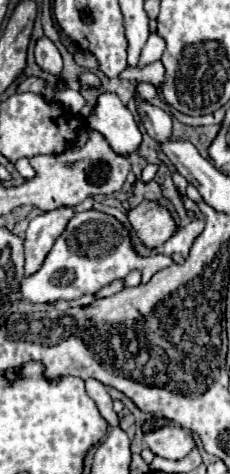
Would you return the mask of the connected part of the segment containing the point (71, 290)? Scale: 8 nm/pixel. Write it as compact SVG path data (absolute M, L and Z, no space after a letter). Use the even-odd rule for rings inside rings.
M86 210L74 214L68 222L62 236L52 246L50 254L46 256L42 268L32 276L26 276L20 286L22 302L30 304L54 304L58 300L76 300L82 294L96 294L102 286L116 278L124 278L130 270L142 270L142 282L146 284L156 272L172 266L174 260L164 254L156 254L152 258L140 258L130 246L128 232L124 226L108 214Z

